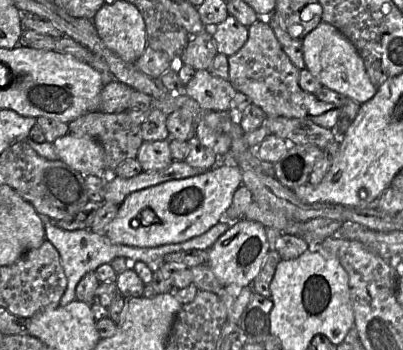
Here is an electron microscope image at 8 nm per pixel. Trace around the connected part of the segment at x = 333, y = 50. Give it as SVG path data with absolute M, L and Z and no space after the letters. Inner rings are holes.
M322 21L302 39L302 43L306 68L323 86L360 104L369 101L375 96L378 88L371 82L362 57L352 42L336 27Z

